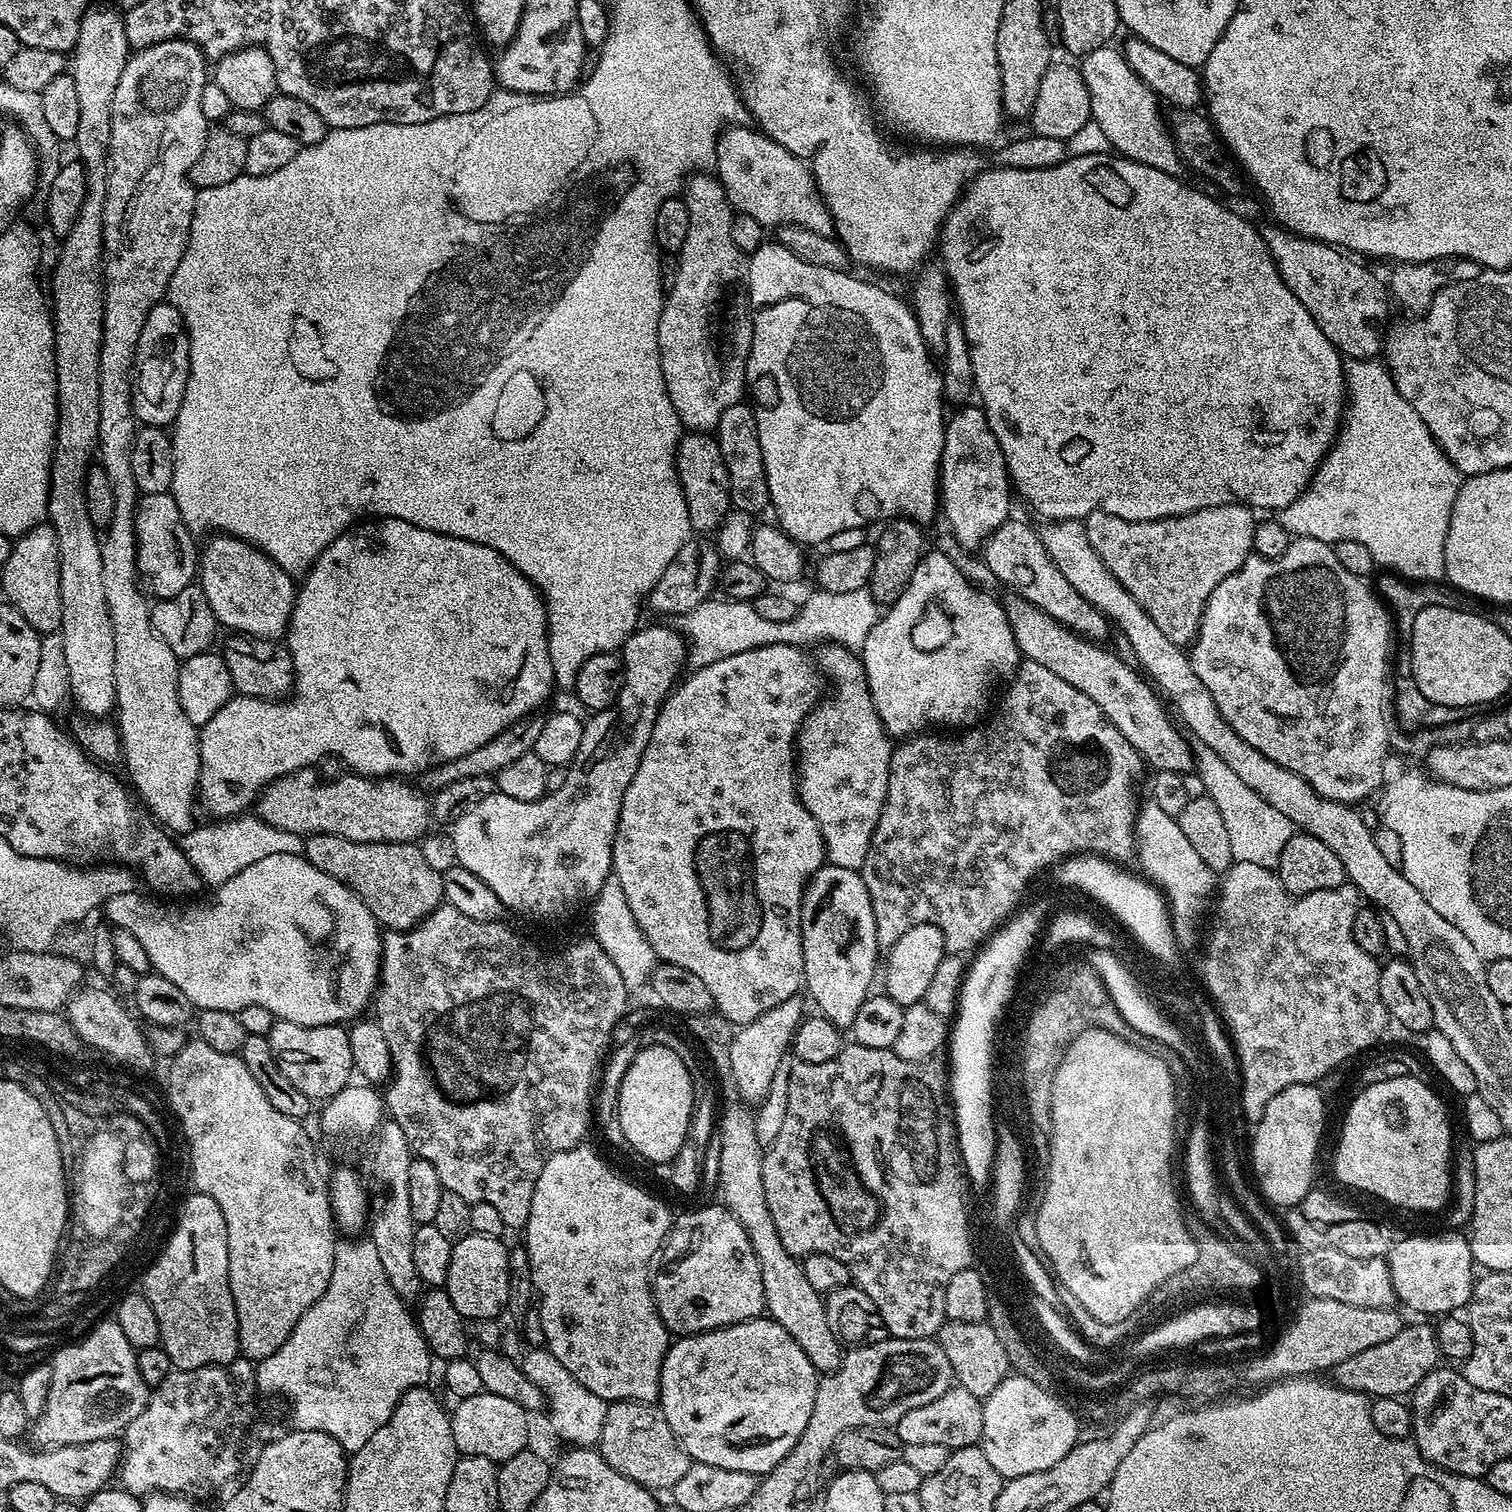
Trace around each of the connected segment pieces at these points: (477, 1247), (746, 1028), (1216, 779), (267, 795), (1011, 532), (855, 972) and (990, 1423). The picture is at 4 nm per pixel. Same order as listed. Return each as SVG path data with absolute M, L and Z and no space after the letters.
M475 1234L468 1235L460 1241L453 1243L452 1253L450 1254L450 1274L446 1274L446 1282L444 1288L450 1294L450 1302L454 1302L454 1310L457 1316L463 1318L468 1322L475 1322L477 1320L495 1320L500 1316L499 1312L503 1313L507 1309L507 1294L510 1287L510 1266L508 1265L509 1245L504 1245L505 1241L499 1236L477 1236Z
M799 995L791 996L785 1002L760 1015L754 1022L741 1025L734 1034L730 1048L730 1079L736 1083L740 1091L739 1099L744 1102L761 1102L770 1090L770 1084L775 1075L782 1071L781 1062L789 1048L797 1026L803 1020L806 1009Z
M1195 742L1192 744L1192 758L1194 761L1194 772L1201 776L1205 787L1205 795L1209 796L1218 806L1219 813L1222 814L1222 822L1226 824L1226 835L1230 840L1230 850L1233 861L1254 862L1254 866L1275 869L1276 863L1282 858L1282 850L1286 850L1286 842L1294 834L1294 825L1286 814L1274 810L1270 802L1266 802L1218 754L1206 746L1206 742Z
M312 770L280 776L260 793L254 805L255 815L278 830L292 831L305 838L313 832L321 832L350 838L350 842L410 844L429 831L428 823L433 823L434 808L429 797L415 783L404 778L347 775L325 784L316 781Z
M1009 518L1004 524L998 526L982 545L984 564L992 571L996 580L1001 580L1009 589L1009 593L1021 596L1026 602L1038 606L1050 618L1057 620L1062 627L1085 640L1104 642L1110 629L1110 621L1103 616L1093 604L1086 602L1070 582L1066 582L1066 574L1054 566L1050 554L1046 554L1041 533L1036 532L1028 524L1020 520Z
M825 863L824 867L819 868L808 879L800 907L800 933L804 963L803 987L806 992L808 988L813 1002L820 1007L817 1009L834 1027L841 1030L851 1029L854 1014L858 1014L862 1002L868 999L873 991L872 979L875 976L877 979L878 961L882 956L877 931L874 930L874 906L870 906L870 894L866 890L866 882L857 869Z
M1010 1374L994 1390L994 1394L983 1397L984 1413L982 1414L982 1438L979 1447L983 1448L986 1459L994 1470L1004 1480L1013 1480L1022 1474L1038 1474L1038 1470L1050 1470L1054 1462L1062 1462L1066 1454L1082 1436L1082 1424L1076 1421L1076 1416L1055 1396L1047 1392L1043 1384L1036 1384L1030 1377Z

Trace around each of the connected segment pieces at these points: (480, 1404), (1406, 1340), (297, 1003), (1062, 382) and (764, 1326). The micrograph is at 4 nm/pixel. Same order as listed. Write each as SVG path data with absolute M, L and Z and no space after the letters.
M481 1390L472 1397L461 1399L456 1406L456 1409L451 1409L450 1415L454 1446L460 1456L477 1456L503 1462L529 1447L530 1416L522 1406L518 1406L518 1402L510 1402L510 1398L501 1398L498 1394Z
M1412 1324L1409 1328L1408 1325L1401 1326L1394 1338L1378 1346L1370 1346L1370 1350L1362 1350L1362 1354L1354 1354L1344 1362L1338 1362L1330 1370L1331 1383L1337 1388L1362 1392L1369 1398L1407 1397L1416 1389L1418 1382L1422 1382L1422 1378L1426 1378L1426 1374L1437 1367L1442 1356L1436 1344L1435 1327L1428 1324Z
M273 854L255 862L252 866L247 866L246 870L235 874L213 892L216 893L213 894L212 900L206 901L205 904L188 902L185 903L188 904L185 908L167 908L164 904L155 904L151 900L151 898L153 899L151 895L148 895L149 897L143 896L143 891L140 890L132 893L114 894L113 897L105 901L102 912L113 920L111 923L115 927L130 930L130 934L134 934L134 938L138 938L142 950L146 950L146 958L150 958L152 963L151 971L161 975L162 978L169 979L170 982L174 982L175 986L178 986L178 989L186 994L190 1004L197 1009L209 1008L210 1010L238 1013L246 1006L266 1006L266 1010L270 1010L270 1014L274 1014L277 1020L285 1020L295 1024L313 1024L314 1026L322 1026L323 1024L344 1026L363 1017L367 1013L364 1012L367 1008L369 1011L380 983L382 929L370 914L370 910L366 910L362 898L358 898L358 894L354 894L346 885L338 882L338 878L318 870L318 866L305 860L303 855Z
M1108 152L1086 154L1085 156L1069 155L1066 160L1048 169L1014 169L999 166L989 167L981 171L979 176L972 179L971 184L960 193L960 199L956 205L948 211L948 217L940 227L938 237L939 263L947 276L954 297L954 308L958 313L958 319L966 330L966 342L970 346L970 362L974 366L974 392L982 405L985 418L988 420L989 430L993 432L994 438L1000 444L1001 452L1005 456L1005 466L1008 468L1008 479L1015 495L1021 496L1034 511L1048 522L1058 520L1079 520L1089 516L1092 512L1099 511L1106 514L1114 514L1118 518L1146 522L1147 520L1161 520L1167 516L1181 516L1190 514L1194 510L1202 510L1210 506L1222 506L1223 504L1246 504L1253 510L1259 508L1273 508L1279 510L1290 506L1307 488L1316 468L1322 461L1328 449L1336 443L1338 425L1342 419L1344 405L1346 403L1346 389L1344 387L1344 367L1342 365L1342 354L1337 350L1335 344L1318 330L1318 322L1294 298L1294 294L1282 282L1278 274L1276 264L1268 253L1268 247L1260 237L1259 231L1251 228L1236 212L1231 212L1224 204L1219 204L1212 196L1183 184L1180 176L1171 176L1162 170L1154 170L1154 166L1146 166L1137 160L1129 160L1119 154Z
M743 1320L669 1343L658 1406L693 1462L763 1478L806 1430L817 1383L816 1367L777 1320Z

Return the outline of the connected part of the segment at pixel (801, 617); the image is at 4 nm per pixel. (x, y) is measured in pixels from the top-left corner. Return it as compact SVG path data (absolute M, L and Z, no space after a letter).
M867 587L849 590L846 594L830 594L819 590L799 605L798 611L788 621L767 621L751 606L742 600L727 598L709 598L695 606L683 617L683 631L690 645L690 660L693 665L709 664L730 654L742 654L742 650L754 650L758 646L775 644L794 644L806 646L808 642L827 642L841 644L844 648L863 649L866 634L874 627L878 619L878 605Z

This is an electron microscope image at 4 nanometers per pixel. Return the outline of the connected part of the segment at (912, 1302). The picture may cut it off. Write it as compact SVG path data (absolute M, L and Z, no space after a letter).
M855 1042L845 1043L839 1054L830 1058L830 1062L814 1062L813 1064L793 1063L789 1071L789 1094L787 1095L786 1118L783 1119L782 1130L778 1133L778 1138L766 1148L764 1161L762 1162L762 1186L766 1190L766 1206L770 1206L770 1218L774 1218L774 1226L778 1230L778 1238L782 1238L782 1246L790 1255L797 1258L807 1258L814 1252L821 1252L827 1256L838 1258L850 1270L856 1287L860 1288L878 1306L878 1314L882 1314L884 1329L888 1332L889 1337L897 1340L926 1340L935 1337L936 1332L944 1325L944 1303L946 1302L946 1286L950 1286L950 1278L954 1278L953 1272L956 1269L965 1269L965 1260L968 1260L968 1238L965 1232L964 1218L960 1218L960 1204L950 1204L950 1194L948 1188L938 1188L938 1170L934 1166L934 1112L942 1100L942 1075L941 1065L936 1062L906 1062L906 1058L898 1058L898 1054L891 1048L871 1048L862 1046Z

